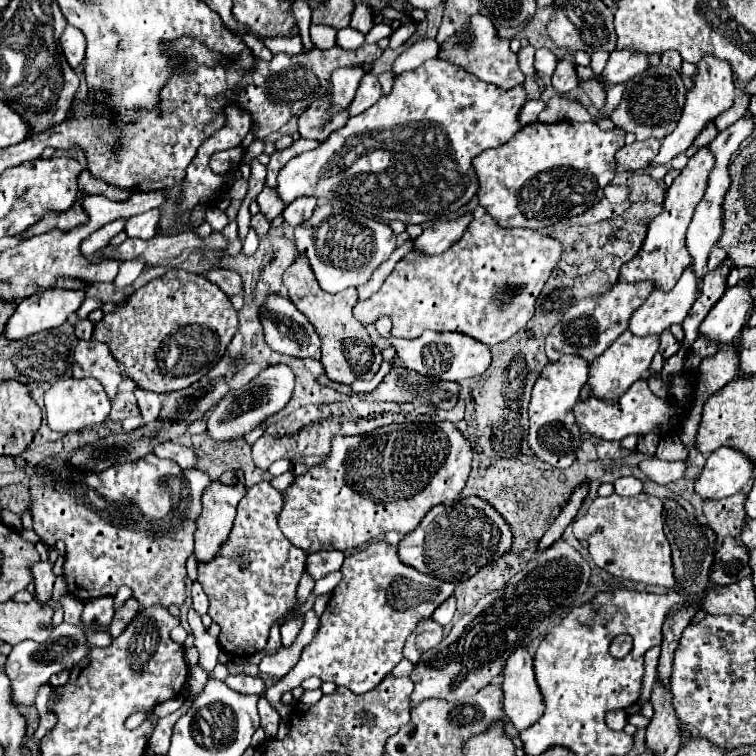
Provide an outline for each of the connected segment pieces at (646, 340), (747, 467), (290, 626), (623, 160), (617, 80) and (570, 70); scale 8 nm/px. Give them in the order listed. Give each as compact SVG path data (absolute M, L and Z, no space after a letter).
M623 332L601 356L595 360L595 364L589 370L589 394L595 398L619 398L633 382L647 376L651 360L659 348L659 336L633 336L631 332Z
M719 448L707 456L701 474L695 480L695 492L701 498L727 498L737 494L753 478L753 462L733 448Z
M295 616L291 620L287 620L283 626L281 626L281 640L283 640L283 646L291 646L299 634L299 630L303 628L303 616Z
M647 138L643 142L633 142L629 146L623 146L615 156L617 166L621 170L641 170L651 164L651 160L659 152L659 146L661 146L659 138Z
M621 50L621 52L611 52L607 66L601 74L601 80L605 82L605 86L613 86L613 84L623 84L627 80L631 80L635 74L647 70L647 54L639 54L633 50Z
M571 54L563 56L557 64L557 70L553 74L553 88L557 90L559 96L571 92L577 88L577 72L575 72L575 60Z

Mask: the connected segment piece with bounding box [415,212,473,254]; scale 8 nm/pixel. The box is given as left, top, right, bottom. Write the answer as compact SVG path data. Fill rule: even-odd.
M467 212L457 220L437 222L425 228L423 234L415 240L415 250L423 250L427 254L443 254L463 236L471 220L473 220L473 212Z

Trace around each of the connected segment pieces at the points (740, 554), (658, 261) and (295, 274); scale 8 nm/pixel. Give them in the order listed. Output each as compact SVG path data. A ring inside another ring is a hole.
M725 538L723 546L715 552L715 564L711 566L709 580L715 586L729 586L745 576L751 576L747 548L739 546L735 538Z
M707 146L699 148L699 152L693 158L689 158L687 166L673 180L673 184L667 188L667 196L663 202L665 210L663 210L663 214L659 214L649 224L649 232L647 232L647 238L643 242L643 248L639 250L639 254L631 262L623 264L621 272L619 272L621 280L631 282L631 284L653 282L653 286L663 290L663 292L669 292L675 286L675 282L679 280L683 270L689 268L689 264L691 264L691 256L689 256L687 246L685 246L685 234L687 234L691 216L705 194L707 180L709 180L713 166L715 166L715 158Z
M297 254L295 264L287 268L283 274L283 286L289 292L289 298L293 304L311 320L315 332L321 338L321 364L325 368L325 374L341 384L351 384L357 378L373 378L373 374L379 370L381 362L381 352L373 346L371 336L367 334L365 326L359 324L353 316L353 306L357 304L357 290L347 288L339 294L329 294L319 288L319 282L315 280L315 274L311 272L311 266L307 264L307 258L303 254ZM327 358L345 358L345 360L335 360L327 362Z

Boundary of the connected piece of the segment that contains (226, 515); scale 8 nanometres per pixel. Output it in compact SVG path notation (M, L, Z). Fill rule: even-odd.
M213 480L203 492L203 512L195 530L195 556L197 562L209 562L217 554L223 540L227 540L233 526L237 504L245 496L243 482L223 484Z

